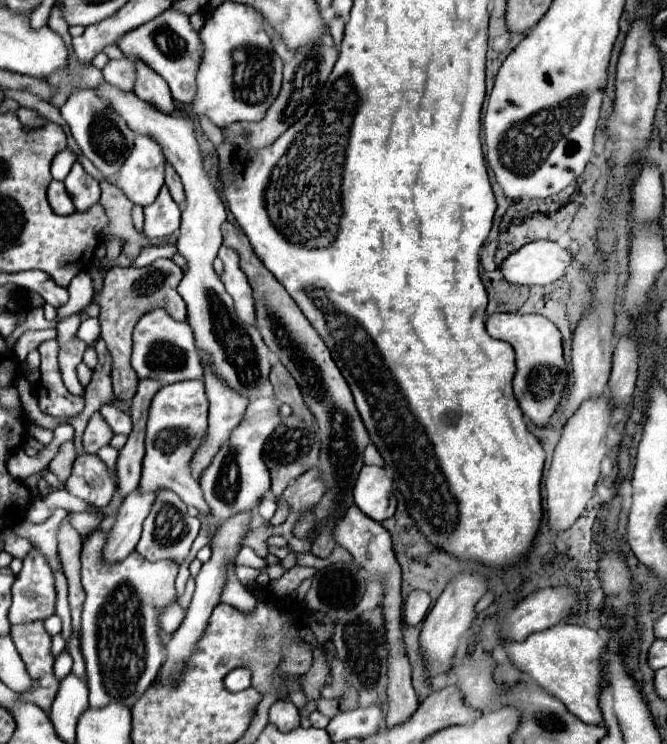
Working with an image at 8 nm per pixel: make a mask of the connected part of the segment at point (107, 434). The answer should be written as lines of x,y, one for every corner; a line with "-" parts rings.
97,412
89,418
85,434
83,434
83,448
87,454
95,454
99,448
109,444
114,433
103,416

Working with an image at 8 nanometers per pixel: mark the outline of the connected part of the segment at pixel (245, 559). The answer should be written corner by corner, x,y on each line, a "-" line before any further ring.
243,546
237,554
237,564
245,564
245,566
251,566
251,568
257,568
257,570
263,570
267,566
267,562
263,558
259,558
249,546

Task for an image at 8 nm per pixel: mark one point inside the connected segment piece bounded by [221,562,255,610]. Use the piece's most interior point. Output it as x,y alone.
234,593

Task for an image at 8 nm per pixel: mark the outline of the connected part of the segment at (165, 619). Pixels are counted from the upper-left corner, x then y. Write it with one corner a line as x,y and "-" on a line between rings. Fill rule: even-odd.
171,602
161,614
159,614
159,626
165,634
171,634
173,630
177,630
181,626
185,618
185,610
177,604
177,602

